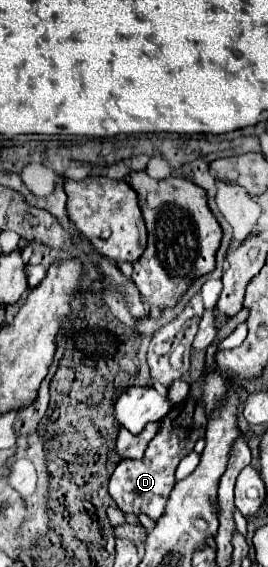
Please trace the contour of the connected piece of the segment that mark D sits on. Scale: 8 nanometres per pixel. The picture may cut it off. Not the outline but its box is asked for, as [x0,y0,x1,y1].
[109,341,217,519]

